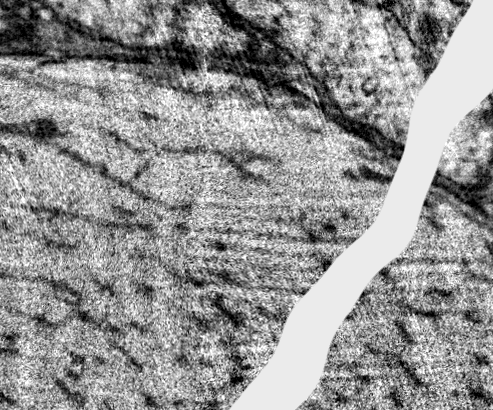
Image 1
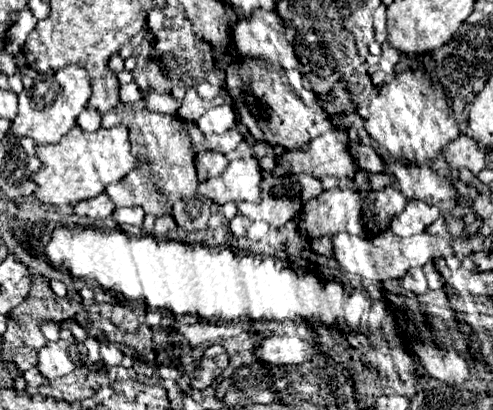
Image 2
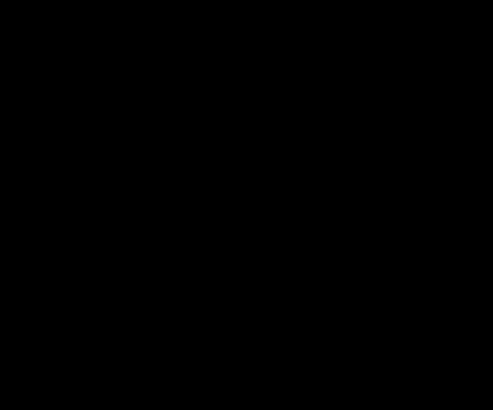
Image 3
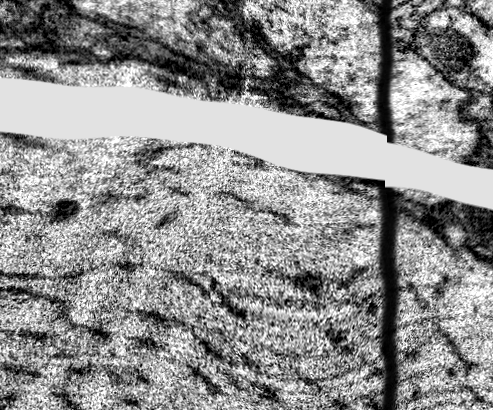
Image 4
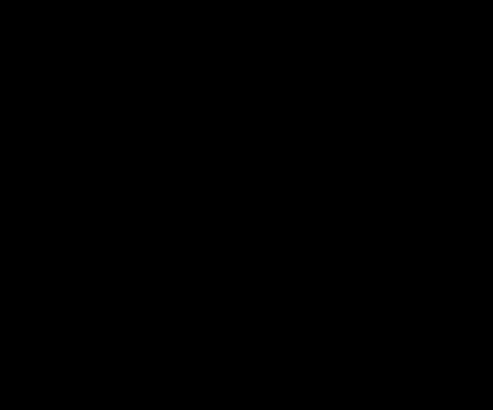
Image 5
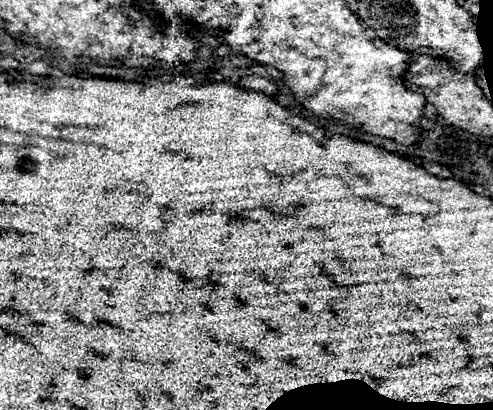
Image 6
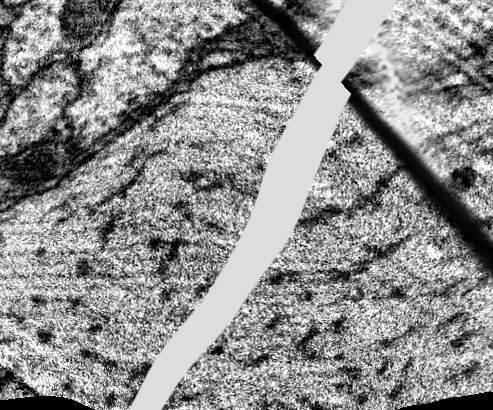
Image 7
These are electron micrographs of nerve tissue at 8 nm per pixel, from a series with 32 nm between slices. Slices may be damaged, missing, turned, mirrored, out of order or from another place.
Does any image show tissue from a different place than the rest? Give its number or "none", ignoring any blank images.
2

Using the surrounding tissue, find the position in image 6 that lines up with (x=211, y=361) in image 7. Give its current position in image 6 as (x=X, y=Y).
(x=321, y=353)

